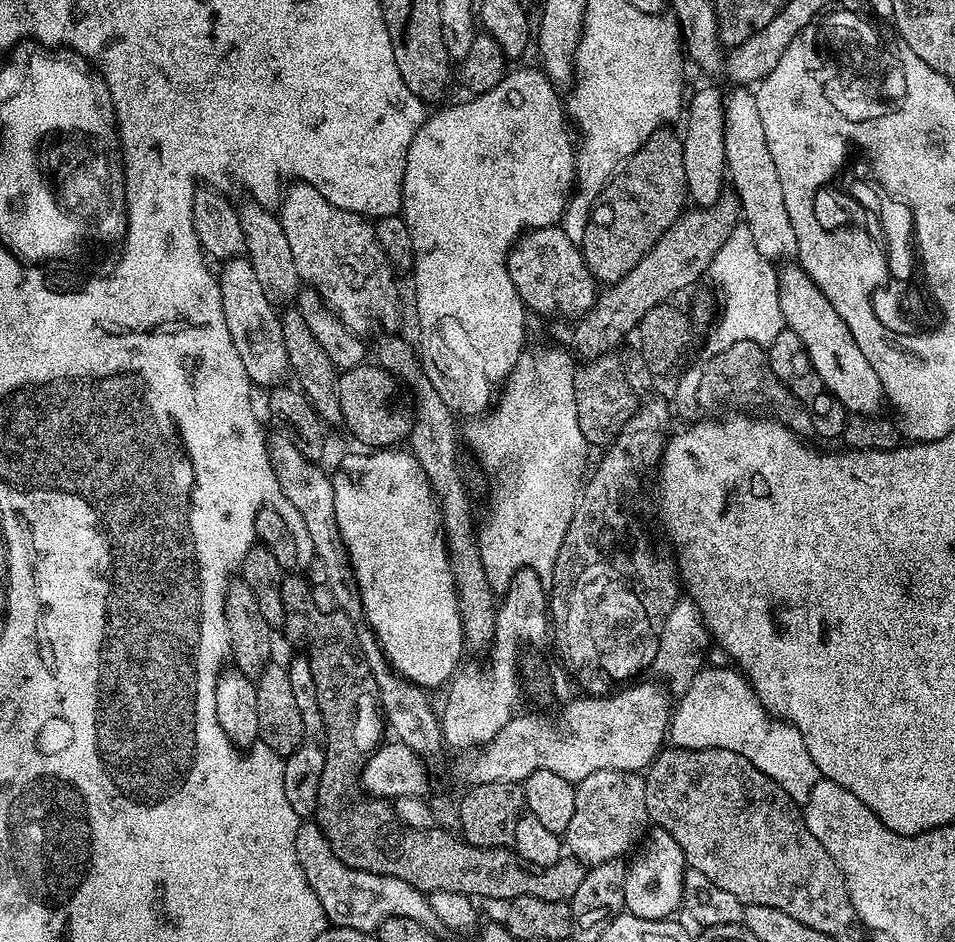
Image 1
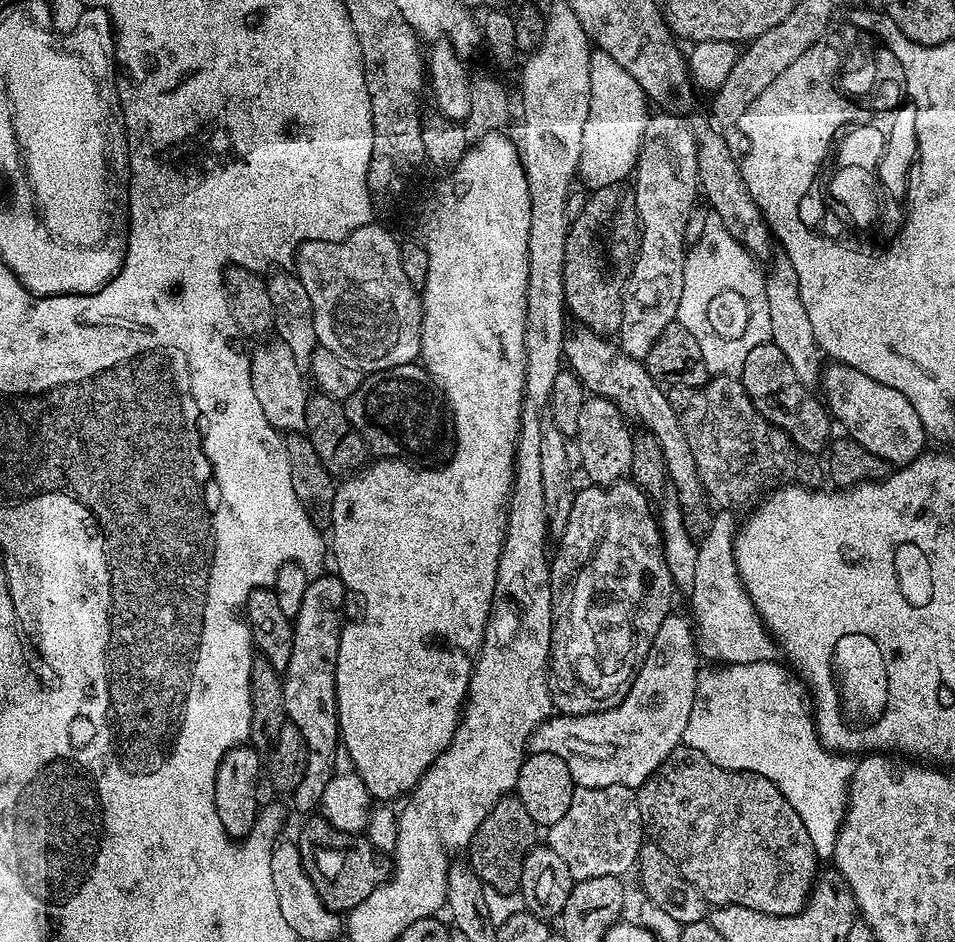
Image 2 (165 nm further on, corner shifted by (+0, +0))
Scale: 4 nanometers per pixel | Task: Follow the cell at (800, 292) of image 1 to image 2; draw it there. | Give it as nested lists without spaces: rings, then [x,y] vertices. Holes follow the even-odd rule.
[[[832,362],[823,369],[823,401],[835,423],[845,428],[847,439],[866,446],[872,454],[878,454],[894,466],[909,464],[920,453],[925,451],[926,433],[918,410],[910,406],[906,394],[894,390],[894,386],[882,386],[870,374],[854,370],[850,366]]]

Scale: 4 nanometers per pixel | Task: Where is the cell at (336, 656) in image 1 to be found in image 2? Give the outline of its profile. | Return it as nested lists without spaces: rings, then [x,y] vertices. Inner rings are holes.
[[[308,824],[300,832],[300,857],[318,898],[332,912],[347,914],[359,906],[390,875],[390,860],[369,842],[367,835],[343,832],[332,824]]]

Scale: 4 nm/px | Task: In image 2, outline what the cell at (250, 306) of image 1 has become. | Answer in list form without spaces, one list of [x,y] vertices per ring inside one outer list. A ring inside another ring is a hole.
[[[268,338],[257,344],[260,345],[250,352],[250,382],[262,406],[262,414],[266,414],[266,422],[270,422],[270,426],[274,426],[281,434],[303,433],[310,388],[302,365],[294,360],[289,346],[284,345],[280,339]]]

